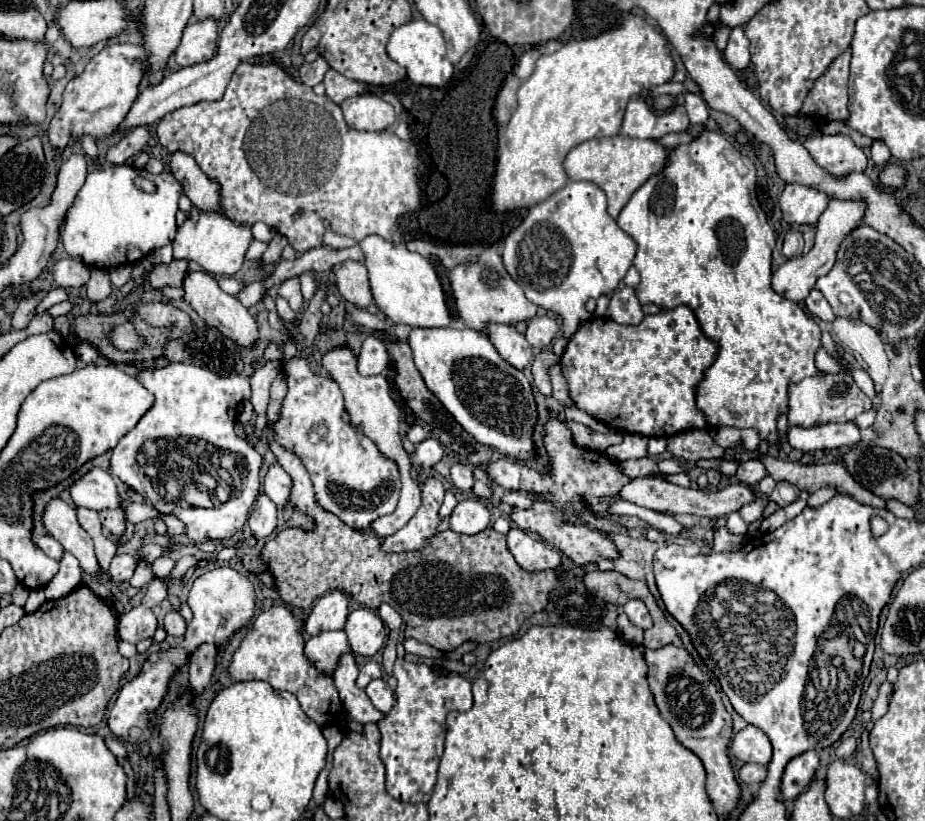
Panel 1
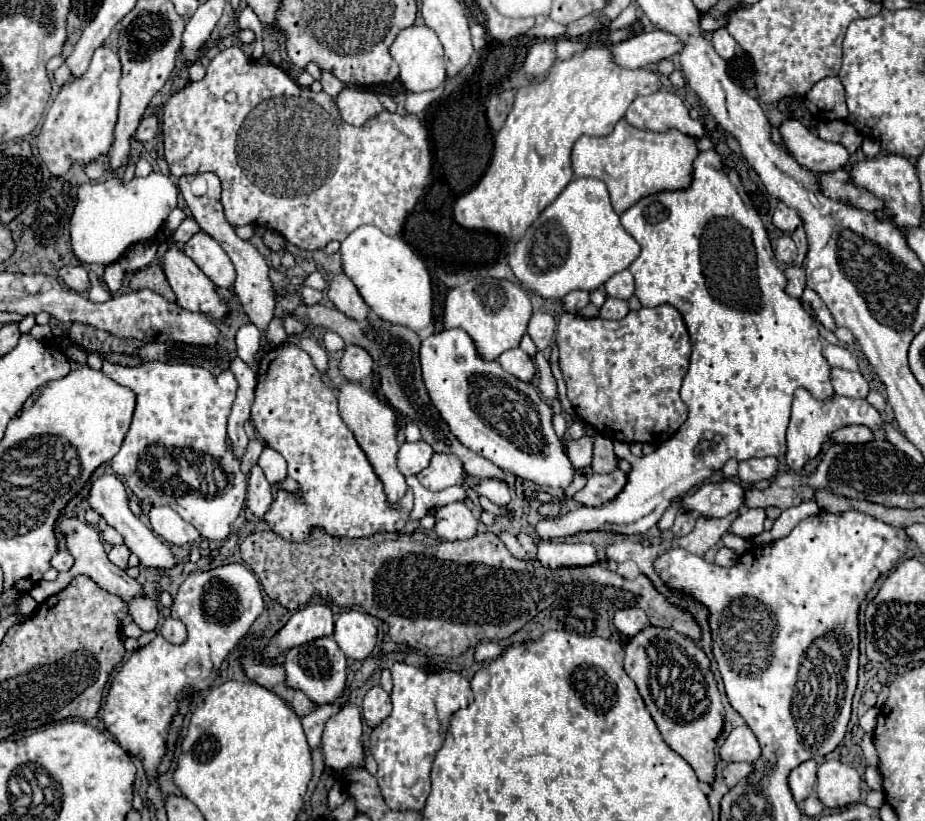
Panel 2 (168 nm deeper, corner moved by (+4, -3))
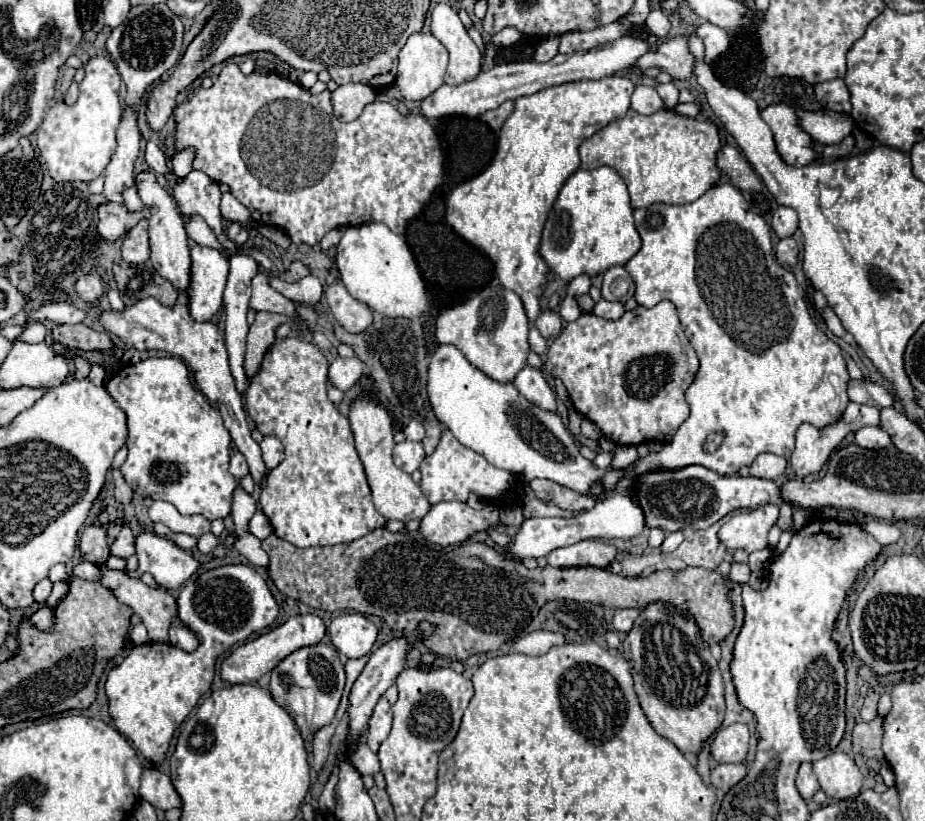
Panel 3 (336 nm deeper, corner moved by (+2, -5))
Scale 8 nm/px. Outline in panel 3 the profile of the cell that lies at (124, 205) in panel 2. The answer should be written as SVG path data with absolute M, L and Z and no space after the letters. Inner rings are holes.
M104 202L104 204L98 206L96 234L104 242L114 244L116 240L122 240L142 218L150 218L148 206L144 206L142 212L130 212L124 204Z

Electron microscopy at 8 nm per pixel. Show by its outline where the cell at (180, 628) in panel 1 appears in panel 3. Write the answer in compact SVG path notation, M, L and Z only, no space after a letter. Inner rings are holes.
M174 624L170 628L170 644L176 646L176 648L182 648L186 652L194 652L198 648L196 636L182 624Z

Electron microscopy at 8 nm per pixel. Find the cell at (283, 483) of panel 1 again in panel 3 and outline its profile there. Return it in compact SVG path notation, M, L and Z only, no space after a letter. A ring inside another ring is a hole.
M264 436L264 440L260 442L260 448L262 448L262 458L264 458L268 470L276 468L284 460L282 442L278 438L274 438L274 436Z

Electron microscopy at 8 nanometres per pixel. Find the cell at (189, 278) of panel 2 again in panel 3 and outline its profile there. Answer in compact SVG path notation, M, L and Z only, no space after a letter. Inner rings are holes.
M140 172L136 176L136 186L138 186L138 194L142 198L142 202L146 206L152 208L152 218L150 218L150 262L156 268L156 272L170 280L174 284L174 288L186 296L186 290L190 286L190 248L188 248L188 236L184 232L184 220L182 216L176 212L174 200L170 198L170 194L156 182L152 172Z

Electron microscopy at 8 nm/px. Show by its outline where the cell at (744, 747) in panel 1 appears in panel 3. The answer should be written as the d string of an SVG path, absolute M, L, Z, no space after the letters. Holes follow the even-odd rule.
M732 724L724 730L718 730L712 738L712 758L718 764L744 762L750 748L750 730L746 724Z

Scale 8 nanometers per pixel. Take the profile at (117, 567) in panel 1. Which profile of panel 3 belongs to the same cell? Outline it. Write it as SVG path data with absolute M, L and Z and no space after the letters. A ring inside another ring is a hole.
M124 524L122 532L118 534L118 538L114 540L114 544L110 546L110 554L116 558L130 558L134 554L134 540L132 540L132 530Z

